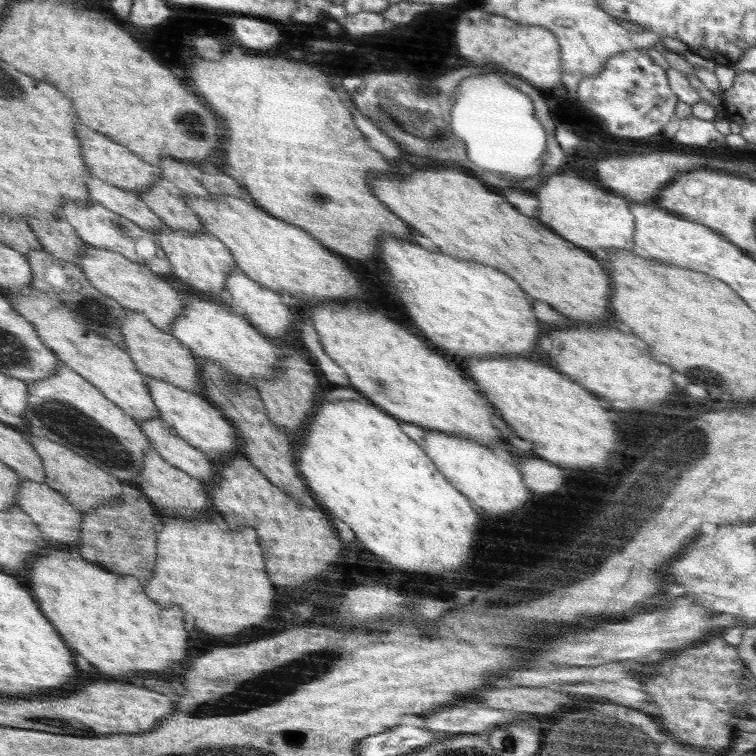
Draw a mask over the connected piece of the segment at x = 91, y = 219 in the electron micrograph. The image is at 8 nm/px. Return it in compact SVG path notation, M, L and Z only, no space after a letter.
M91 203L82 206L82 204L64 204L60 206L60 214L64 220L68 221L78 236L87 244L96 248L106 248L106 250L117 252L126 258L149 268L156 275L170 274L173 272L172 265L168 260L166 253L159 248L158 237L154 233L146 232L125 216L108 210L102 204Z

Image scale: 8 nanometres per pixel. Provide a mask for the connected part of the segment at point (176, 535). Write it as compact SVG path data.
M172 518L172 520L165 522L166 524L164 524L164 522L160 523L164 528L162 528L160 534L156 536L156 538L158 538L158 548L156 548L156 552L158 552L158 564L156 564L154 576L146 582L144 592L146 592L152 600L156 600L160 606L164 606L164 608L168 608L168 606L180 606L184 612L190 612L190 614L196 618L196 626L198 626L202 632L210 634L210 636L240 636L240 634L250 632L254 626L264 624L266 618L268 618L268 614L270 614L272 608L274 608L276 590L274 590L274 584L270 584L270 578L268 578L268 574L266 574L264 554L262 554L262 548L260 548L260 544L258 544L256 532L254 532L252 528L244 528L244 530L240 530L240 532L224 532L222 528L218 528L216 523L208 519L180 520L180 518Z

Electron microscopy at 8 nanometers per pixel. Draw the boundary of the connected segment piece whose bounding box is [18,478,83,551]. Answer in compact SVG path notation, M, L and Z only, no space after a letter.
M23 478L20 482L18 501L18 507L33 518L40 532L53 539L54 542L58 542L58 546L74 551L78 550L78 542L82 540L80 537L82 526L80 524L82 524L83 512L71 505L61 493L44 483Z

